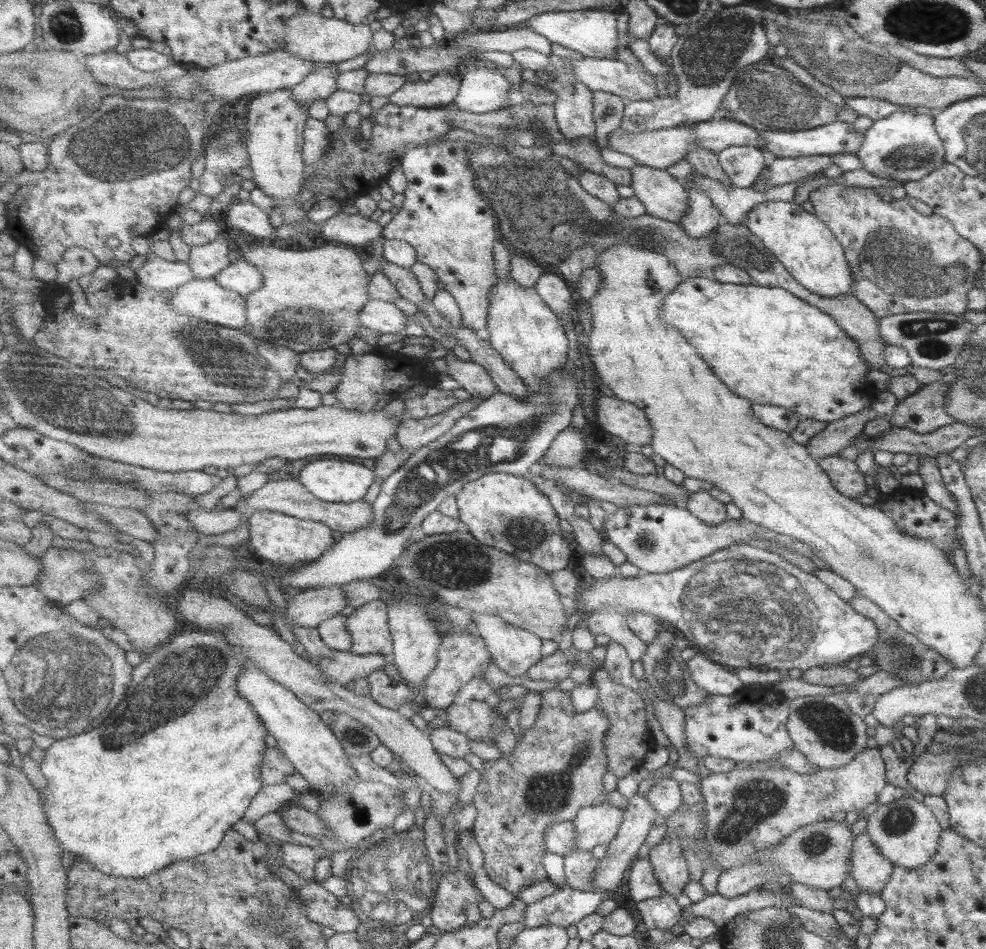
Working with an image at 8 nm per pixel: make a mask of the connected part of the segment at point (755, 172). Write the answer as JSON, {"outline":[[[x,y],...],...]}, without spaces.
{"outline":[[[734,145],[717,152],[717,159],[735,187],[751,187],[767,165],[767,155],[758,147]]]}

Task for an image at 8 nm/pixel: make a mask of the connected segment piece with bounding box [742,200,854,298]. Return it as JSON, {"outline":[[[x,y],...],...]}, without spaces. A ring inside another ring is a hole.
{"outline":[[[767,200],[751,208],[742,222],[804,288],[823,297],[853,294],[853,276],[843,246],[815,214],[792,202]]]}

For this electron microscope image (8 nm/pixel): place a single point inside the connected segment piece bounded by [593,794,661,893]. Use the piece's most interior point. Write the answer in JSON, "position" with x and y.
{"position":[640,815]}

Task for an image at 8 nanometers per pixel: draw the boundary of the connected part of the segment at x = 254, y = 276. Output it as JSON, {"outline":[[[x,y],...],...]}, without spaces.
{"outline":[[[242,257],[236,264],[228,266],[217,279],[224,288],[229,288],[248,297],[265,286],[266,277],[254,264],[250,264],[248,260],[244,259]]]}

